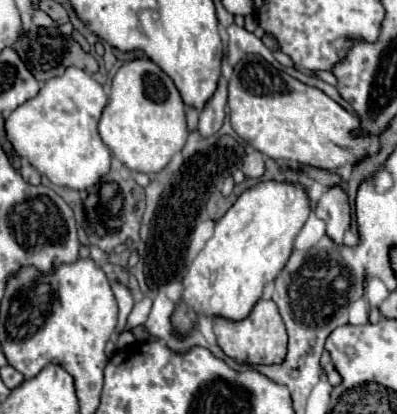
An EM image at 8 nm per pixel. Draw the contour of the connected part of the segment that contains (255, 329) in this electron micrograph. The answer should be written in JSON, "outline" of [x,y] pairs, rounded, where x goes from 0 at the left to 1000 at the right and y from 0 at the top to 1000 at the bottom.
{"outline":[[[652,727],[632,761],[612,775],[572,775],[557,766],[537,771],[537,795],[547,814],[547,833],[562,843],[567,857],[587,862],[597,877],[617,882],[708,882],[723,857],[723,804],[688,727]]]}

